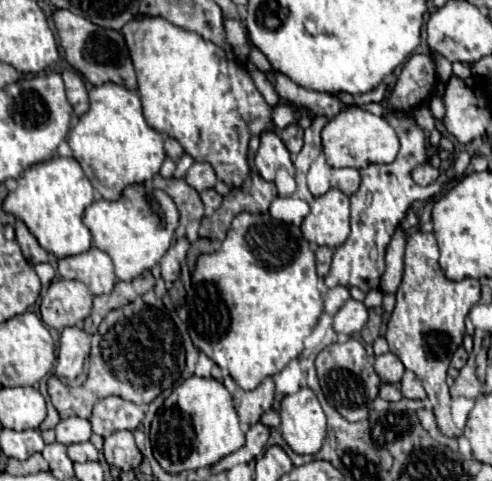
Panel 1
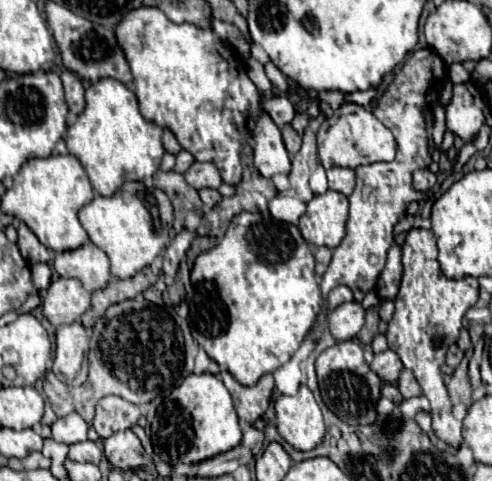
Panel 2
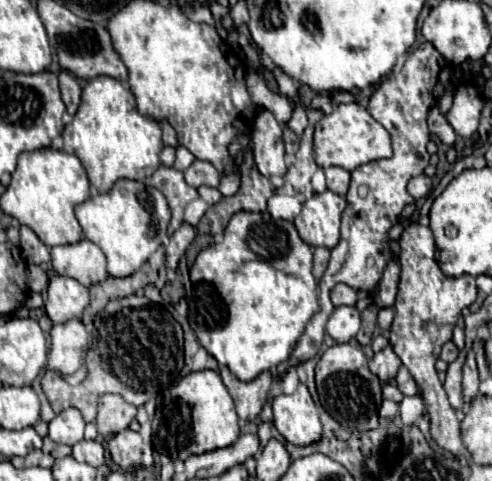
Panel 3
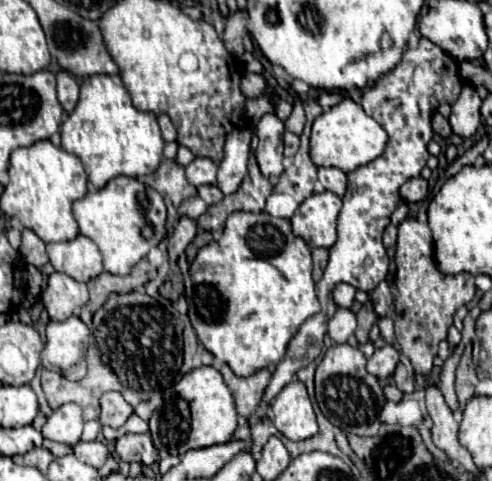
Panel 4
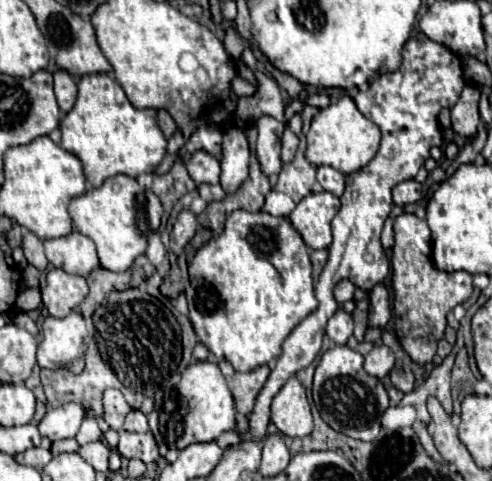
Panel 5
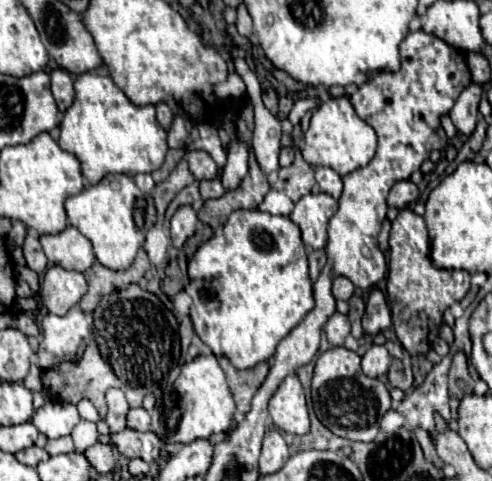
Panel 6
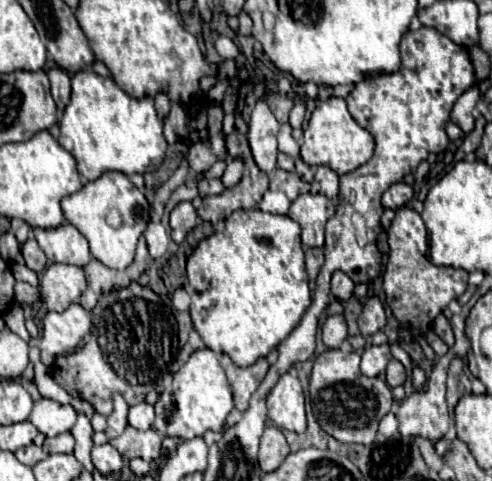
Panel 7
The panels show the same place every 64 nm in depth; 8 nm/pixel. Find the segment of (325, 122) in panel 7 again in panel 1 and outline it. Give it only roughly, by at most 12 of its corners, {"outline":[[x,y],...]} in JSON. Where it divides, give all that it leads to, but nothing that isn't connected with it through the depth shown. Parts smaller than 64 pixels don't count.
{"outline":[[360,106],[322,128],[332,168],[388,164],[400,148],[394,128]]}

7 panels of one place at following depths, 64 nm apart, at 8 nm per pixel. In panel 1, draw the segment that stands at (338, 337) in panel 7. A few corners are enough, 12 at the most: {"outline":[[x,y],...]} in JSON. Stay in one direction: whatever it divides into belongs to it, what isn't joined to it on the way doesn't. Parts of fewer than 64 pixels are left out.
{"outline":[[348,300],[334,314],[336,334],[358,334],[368,310],[358,300]]}

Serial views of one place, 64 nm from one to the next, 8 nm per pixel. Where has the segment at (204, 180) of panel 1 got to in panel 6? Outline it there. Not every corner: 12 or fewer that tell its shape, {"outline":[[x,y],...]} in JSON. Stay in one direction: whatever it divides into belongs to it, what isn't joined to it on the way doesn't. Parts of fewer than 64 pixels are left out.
{"outline":[[204,150],[186,152],[196,180],[214,180],[216,162]]}

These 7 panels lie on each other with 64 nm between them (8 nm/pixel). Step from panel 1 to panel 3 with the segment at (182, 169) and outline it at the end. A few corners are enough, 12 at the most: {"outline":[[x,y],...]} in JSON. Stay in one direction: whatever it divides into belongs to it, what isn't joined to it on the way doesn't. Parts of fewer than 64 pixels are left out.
{"outline":[[184,146],[176,150],[176,170],[186,170],[192,156]]}

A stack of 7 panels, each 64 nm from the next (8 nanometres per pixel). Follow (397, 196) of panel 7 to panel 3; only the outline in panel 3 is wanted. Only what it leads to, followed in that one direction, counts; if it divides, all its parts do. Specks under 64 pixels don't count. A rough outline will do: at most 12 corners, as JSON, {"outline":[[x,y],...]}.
{"outline":[[426,174],[414,176],[406,190],[410,196],[422,198],[430,192],[432,180]]}

